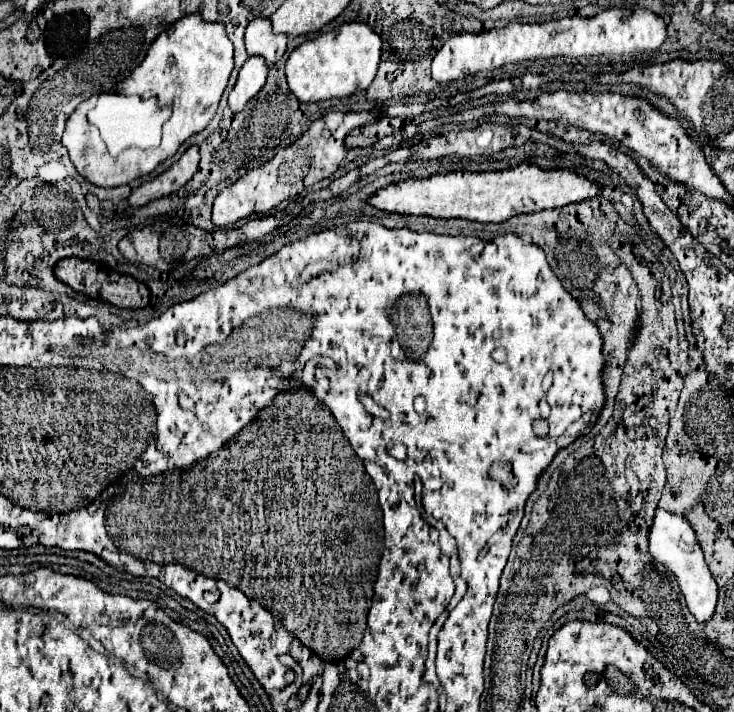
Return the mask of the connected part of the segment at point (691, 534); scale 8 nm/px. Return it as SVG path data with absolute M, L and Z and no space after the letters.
M656 510L656 518L654 518L654 526L650 528L648 542L650 542L652 562L668 566L668 570L678 578L680 590L696 620L698 622L710 620L714 616L716 602L718 602L718 584L704 560L704 552L696 540L696 532L692 524L688 524L688 518L668 510Z

